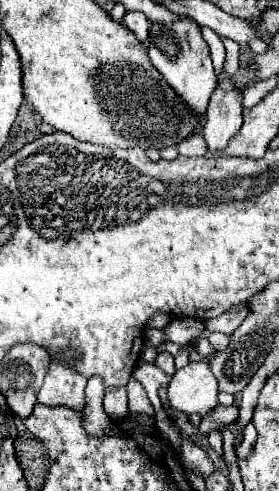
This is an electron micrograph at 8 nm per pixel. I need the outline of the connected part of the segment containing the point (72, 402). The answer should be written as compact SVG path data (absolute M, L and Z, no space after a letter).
M51 362L37 398L45 406L67 406L73 410L83 410L85 384L87 380L75 370L59 362Z

